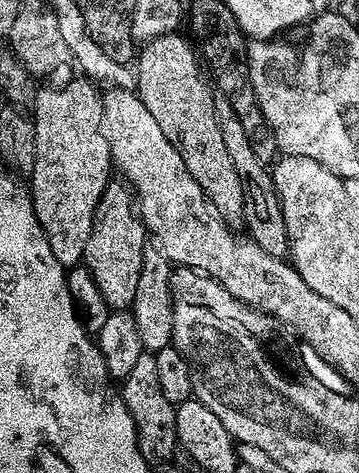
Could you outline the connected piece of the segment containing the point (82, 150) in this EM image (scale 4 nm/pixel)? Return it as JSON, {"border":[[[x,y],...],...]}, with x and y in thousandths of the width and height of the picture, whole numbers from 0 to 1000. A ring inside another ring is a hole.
{"border":[[[214,163],[198,173],[120,180],[128,184],[103,192],[89,235],[100,347],[78,370],[78,408],[95,427],[100,465],[145,524],[145,541],[156,541],[178,567],[228,554],[234,516],[245,516],[245,499],[256,499],[273,425],[312,376],[306,294],[290,264],[284,199],[253,167]]]}

